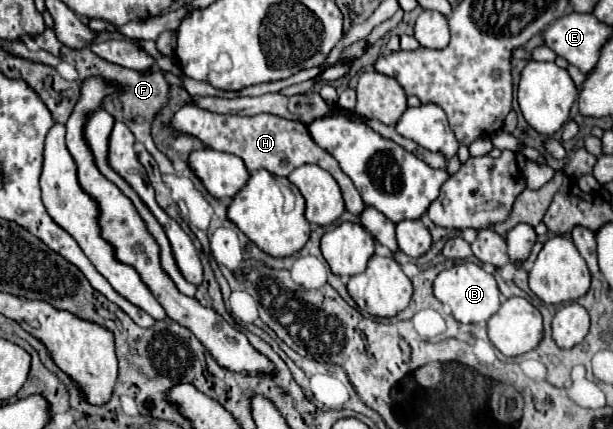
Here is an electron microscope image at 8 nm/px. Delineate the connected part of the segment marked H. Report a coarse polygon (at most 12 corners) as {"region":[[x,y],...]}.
{"region":[[183,106],[175,134],[229,152],[249,172],[303,164],[337,180],[345,210],[365,206],[351,178],[303,122]]}

